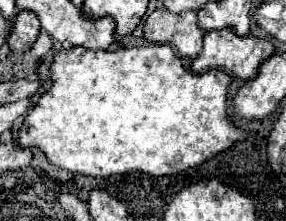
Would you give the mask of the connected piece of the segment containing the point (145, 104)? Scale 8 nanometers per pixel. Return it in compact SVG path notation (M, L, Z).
M141 46L119 50L87 50L61 48L49 68L51 88L25 116L19 128L19 146L39 148L49 162L59 168L79 172L85 176L107 178L139 170L153 176L177 174L185 168L199 166L207 158L227 150L233 142L247 134L237 130L227 118L227 86L231 82L227 72L211 70L205 74L191 74L181 66L171 46Z

